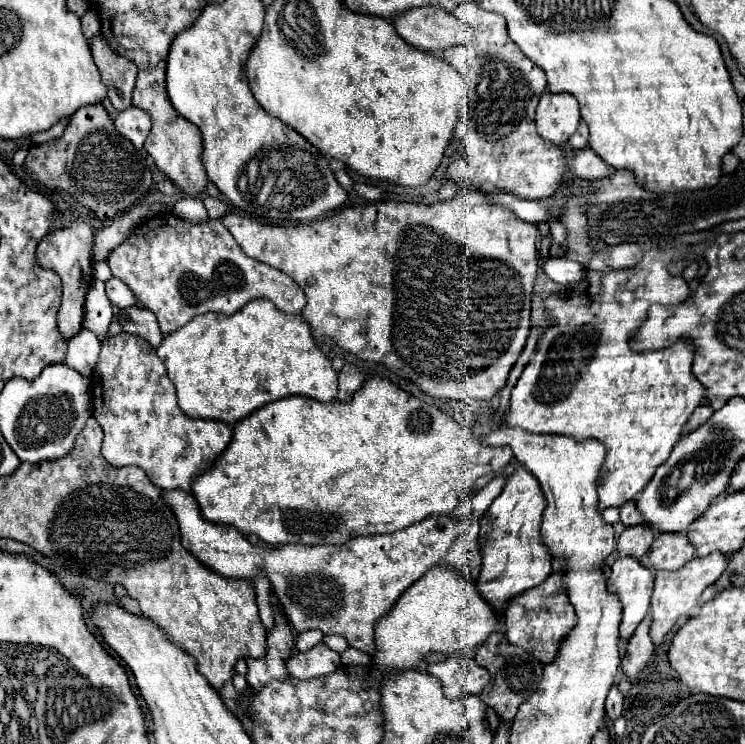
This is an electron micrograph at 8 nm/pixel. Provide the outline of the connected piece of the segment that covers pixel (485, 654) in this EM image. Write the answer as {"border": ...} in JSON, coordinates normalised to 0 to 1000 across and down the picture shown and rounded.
{"border":[[[672,849],[656,852],[656,858],[643,868],[638,887],[648,898],[654,898],[659,906],[659,917],[646,930],[648,944],[654,949],[659,949],[670,960],[670,965],[689,968],[697,946],[702,946],[721,927],[721,919],[723,919],[726,903],[729,903],[729,892],[721,884],[713,884],[702,871],[683,866],[678,860],[678,852],[672,852]]]}

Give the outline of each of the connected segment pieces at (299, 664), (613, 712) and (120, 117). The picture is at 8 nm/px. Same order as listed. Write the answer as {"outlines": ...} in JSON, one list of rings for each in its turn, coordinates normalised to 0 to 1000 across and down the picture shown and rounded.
{"outlines":[[[[431,863],[412,876],[396,876],[383,892],[393,911],[415,914],[450,903],[458,895],[458,884],[452,876],[447,876]]],[[[823,919],[823,925],[817,927],[817,935],[815,935],[815,962],[820,968],[826,968],[828,962],[834,962],[834,952],[836,952],[836,933],[831,930],[831,922]]],[[[176,142],[157,153],[154,172],[160,180],[165,180],[170,188],[176,188],[184,202],[189,202],[200,175],[203,175],[203,159],[195,148]]]]}

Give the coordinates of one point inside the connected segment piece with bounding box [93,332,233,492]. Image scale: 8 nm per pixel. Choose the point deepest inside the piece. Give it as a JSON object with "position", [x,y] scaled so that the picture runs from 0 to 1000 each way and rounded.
{"position":[179,536]}

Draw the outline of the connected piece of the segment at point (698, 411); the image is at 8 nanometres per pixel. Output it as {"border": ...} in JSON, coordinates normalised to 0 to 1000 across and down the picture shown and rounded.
{"border":[[[952,543],[933,548],[933,554],[928,556],[928,562],[925,562],[925,567],[922,567],[922,573],[919,573],[917,583],[922,583],[922,581],[928,581],[928,578],[938,575],[938,573],[941,573],[946,565],[952,565],[952,551],[957,551]]]}

